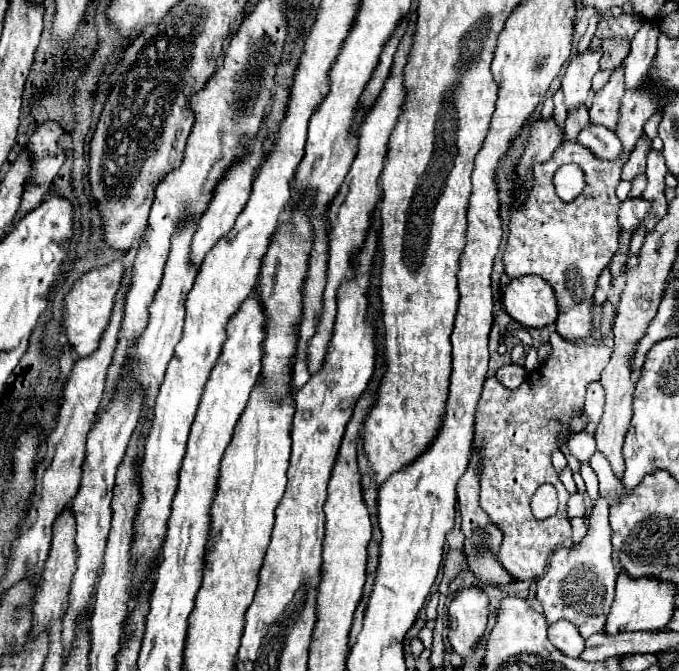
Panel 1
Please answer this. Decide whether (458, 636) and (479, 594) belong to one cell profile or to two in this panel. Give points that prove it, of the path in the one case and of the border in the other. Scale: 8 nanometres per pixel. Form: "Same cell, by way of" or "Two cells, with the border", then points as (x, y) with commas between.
Same cell, by way of (470, 614)

